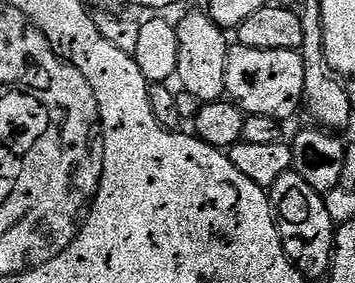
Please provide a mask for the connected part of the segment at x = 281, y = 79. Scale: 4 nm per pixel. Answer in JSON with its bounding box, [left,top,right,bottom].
[225,46,305,121]

